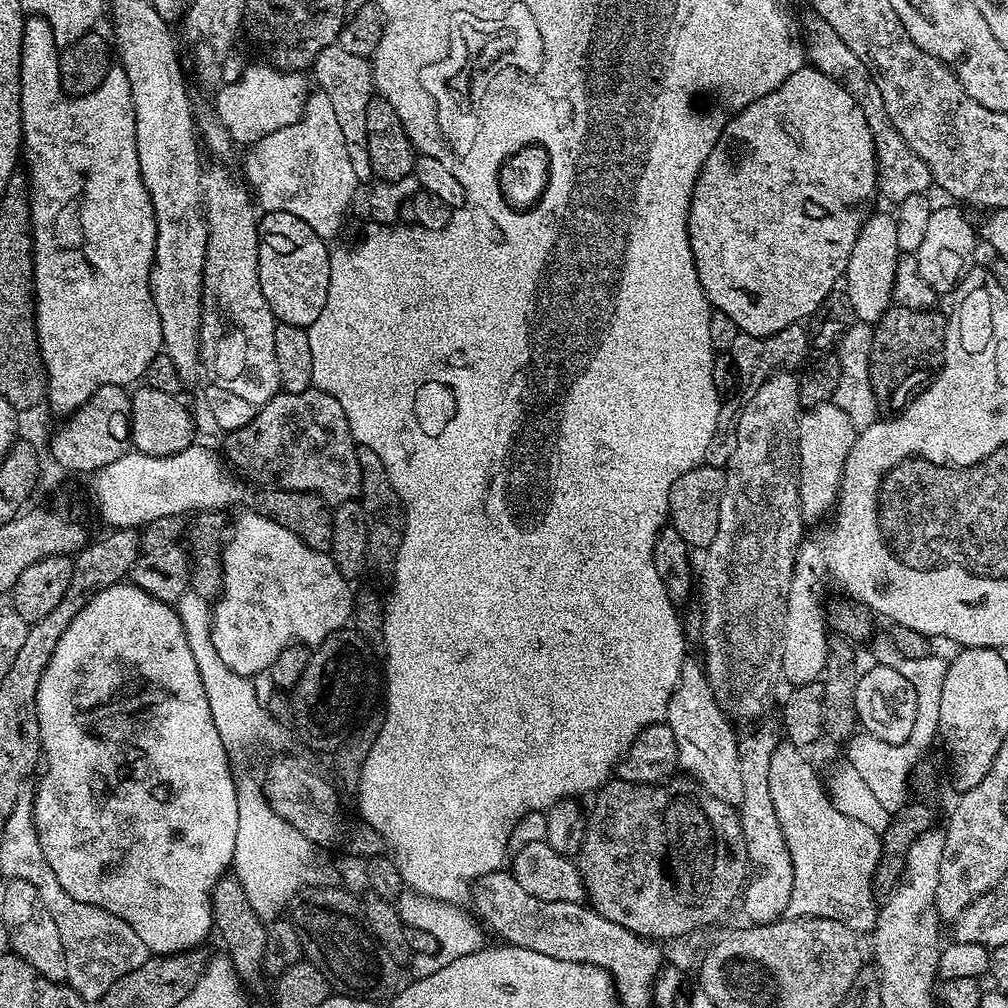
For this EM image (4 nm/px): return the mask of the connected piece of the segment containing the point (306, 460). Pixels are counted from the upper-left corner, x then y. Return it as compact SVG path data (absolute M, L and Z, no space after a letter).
M315 386L306 391L279 392L274 398L261 405L254 419L246 426L227 433L224 442L225 459L245 470L255 483L299 492L315 493L330 506L344 504L359 497L361 490L361 466L358 464L356 442L346 421L341 403L333 395L326 394Z

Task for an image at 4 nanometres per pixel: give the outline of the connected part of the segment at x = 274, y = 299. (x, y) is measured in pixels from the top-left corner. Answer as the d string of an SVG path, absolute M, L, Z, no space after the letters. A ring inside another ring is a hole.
M264 212L258 220L258 282L266 302L277 321L290 326L308 328L326 306L326 290L330 286L330 248L294 214Z

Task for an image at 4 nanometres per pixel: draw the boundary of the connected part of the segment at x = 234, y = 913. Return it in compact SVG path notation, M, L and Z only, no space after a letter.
M225 875L214 886L212 891L212 923L215 931L224 939L226 955L232 960L236 976L253 997L269 995L270 980L264 977L266 949L268 947L268 930L265 921L257 916L250 906L246 894L235 875Z

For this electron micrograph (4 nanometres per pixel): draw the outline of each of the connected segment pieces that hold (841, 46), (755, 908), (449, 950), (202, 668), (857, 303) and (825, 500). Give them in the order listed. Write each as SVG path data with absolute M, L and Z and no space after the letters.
M809 15L804 28L808 31L806 39L806 60L811 67L818 69L822 74L834 78L838 86L842 86L862 106L862 114L866 114L866 126L870 126L870 134L874 138L876 151L876 187L881 197L899 202L910 198L910 194L925 194L933 187L934 181L930 174L930 166L910 150L906 138L894 130L890 118L886 114L886 102L882 102L882 94L878 94L878 86L868 77L866 66L838 34L834 34L834 26L826 23L821 16Z
M760 728L749 736L741 735L738 740L738 758L742 770L742 802L738 805L740 825L745 830L760 828L764 836L745 835L749 861L760 869L745 883L742 889L744 916L749 925L771 924L785 915L792 889L792 863L790 850L780 835L778 814L774 810L774 798L770 798L770 754L774 754L778 737L768 728Z
M405 890L398 897L398 909L405 925L428 931L433 936L434 942L438 942L440 947L440 951L434 956L413 955L411 957L410 967L412 966L411 975L413 977L419 978L434 974L438 970L442 970L442 966L454 962L454 958L466 958L466 954L474 954L479 948L485 947L485 929L481 927L477 917L471 911L465 910L459 904L447 904L441 900Z
M189 590L180 595L174 607L186 630L194 662L198 662L198 674L206 690L206 702L210 702L214 726L218 726L218 738L222 738L222 746L235 757L258 747L274 732L274 721L262 700L256 697L256 688L252 685L255 683L249 677L239 676L234 670L227 668L218 658L212 645L212 609L209 601L197 592Z
M873 211L860 226L854 250L850 250L848 269L842 277L843 295L859 323L875 326L888 313L888 309L893 307L892 291L901 255L895 215L888 213L887 216L884 212Z
M831 402L809 408L801 415L796 438L796 462L800 482L800 509L805 521L820 520L831 513L840 497L840 483L846 458L854 446L858 429L845 412Z

